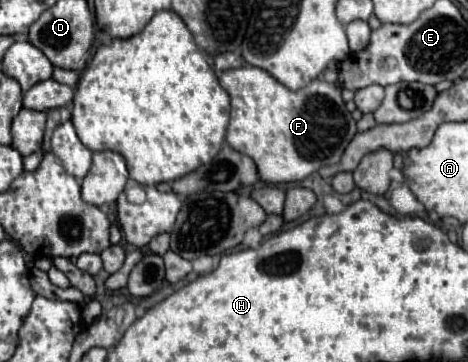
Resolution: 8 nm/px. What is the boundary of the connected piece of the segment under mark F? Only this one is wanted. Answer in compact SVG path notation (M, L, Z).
M251 65L223 71L219 83L231 95L231 121L227 127L227 143L235 151L249 155L255 161L259 177L265 183L277 185L303 181L311 173L319 171L323 165L335 165L357 133L355 119L345 109L345 101L341 99L341 87L335 83L315 79L299 91L291 91L285 85L281 85L275 77L271 77L267 71Z

